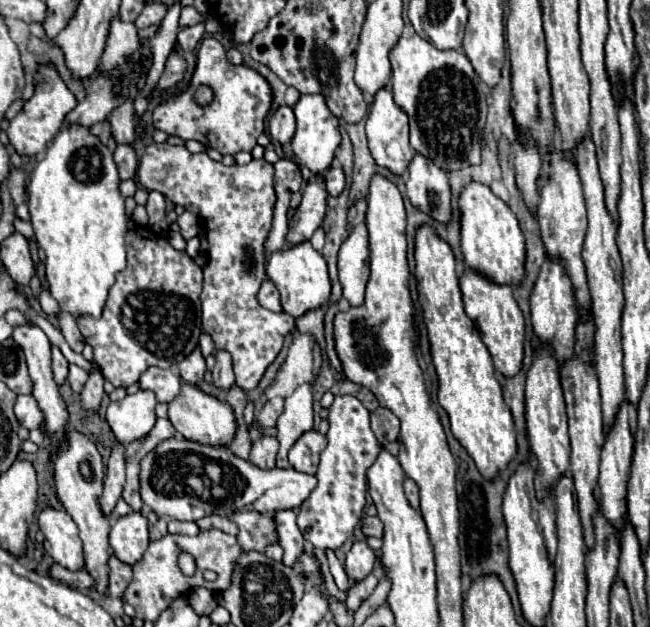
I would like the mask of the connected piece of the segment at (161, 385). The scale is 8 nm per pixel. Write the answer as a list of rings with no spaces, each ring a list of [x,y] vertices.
[[[147,368],[139,378],[141,390],[151,390],[157,396],[157,402],[171,402],[181,390],[179,374],[163,368]]]

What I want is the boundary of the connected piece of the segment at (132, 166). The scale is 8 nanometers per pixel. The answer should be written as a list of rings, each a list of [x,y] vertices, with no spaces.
[[[119,144],[115,154],[113,154],[113,160],[119,168],[119,178],[121,180],[127,180],[127,178],[133,178],[135,176],[135,170],[137,170],[137,156],[135,156],[135,150],[133,146],[125,146],[125,144]]]

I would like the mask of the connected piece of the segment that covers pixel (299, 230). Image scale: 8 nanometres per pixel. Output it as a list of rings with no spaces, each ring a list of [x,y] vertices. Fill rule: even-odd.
[[[317,178],[315,182],[307,182],[303,188],[303,200],[297,206],[293,218],[289,220],[289,232],[287,232],[287,246],[297,246],[301,242],[307,242],[313,232],[323,224],[325,208],[323,198],[327,198],[325,184]]]

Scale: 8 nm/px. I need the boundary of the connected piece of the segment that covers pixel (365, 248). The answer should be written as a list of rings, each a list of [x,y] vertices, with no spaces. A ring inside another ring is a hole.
[[[365,224],[353,228],[339,250],[339,280],[343,286],[343,298],[351,306],[361,306],[369,282],[369,240]]]

